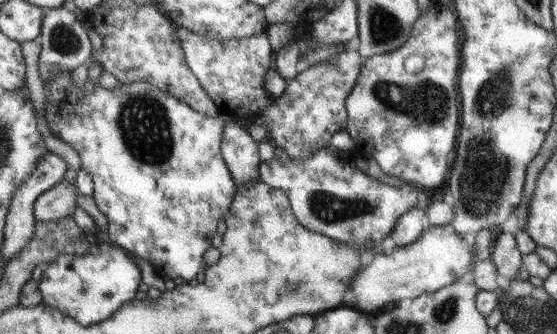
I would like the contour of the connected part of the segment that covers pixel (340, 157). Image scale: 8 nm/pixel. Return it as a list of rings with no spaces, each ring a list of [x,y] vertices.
[[[332,145],[320,149],[304,161],[293,160],[289,155],[274,156],[268,161],[262,159],[258,173],[261,181],[275,186],[288,196],[291,212],[300,225],[344,244],[354,244],[357,248],[370,249],[376,242],[390,236],[398,218],[422,202],[422,195],[412,184],[406,182],[401,187],[384,184],[356,167],[354,153]]]

